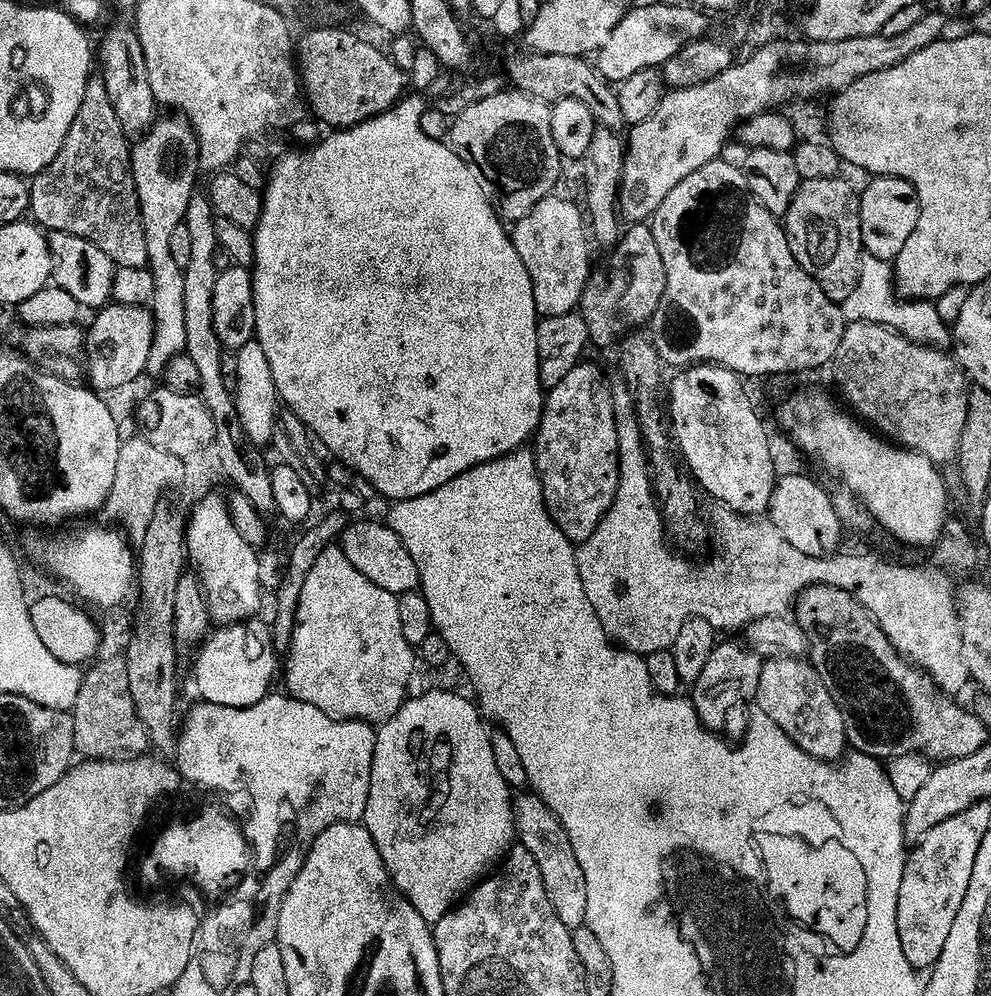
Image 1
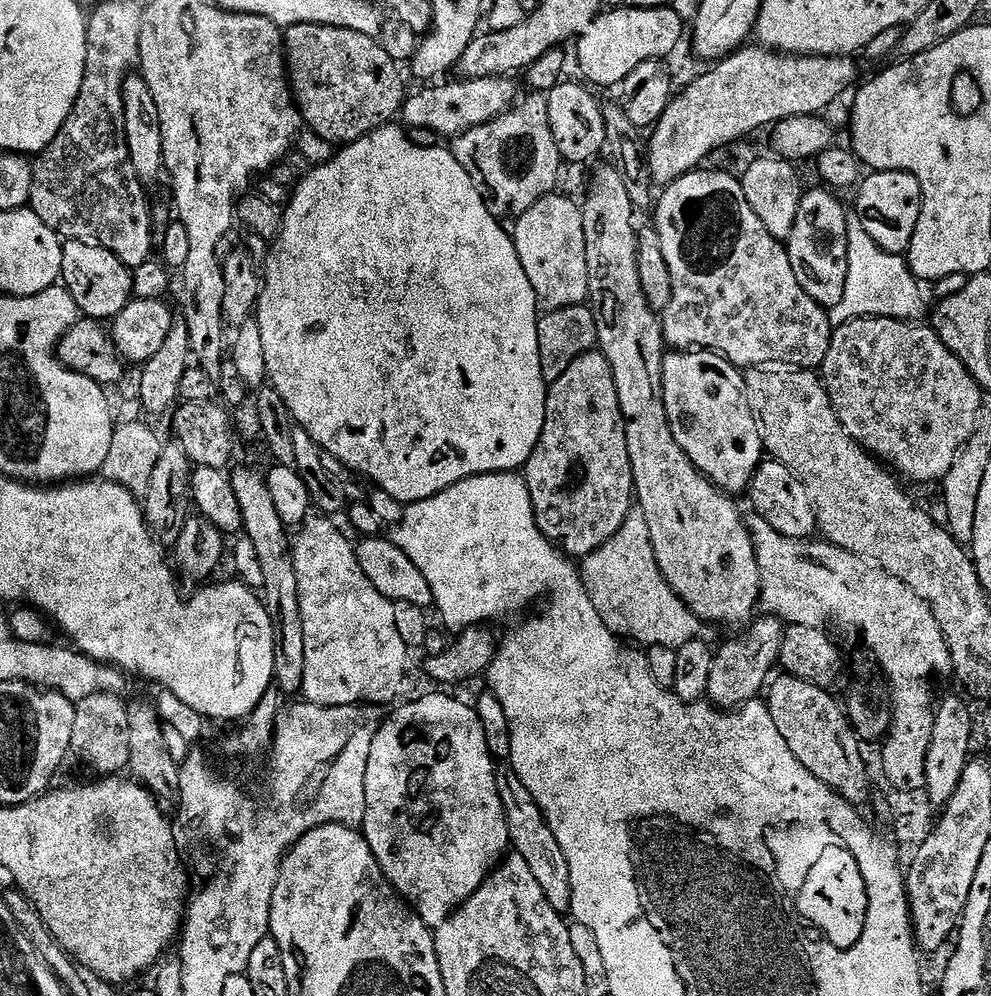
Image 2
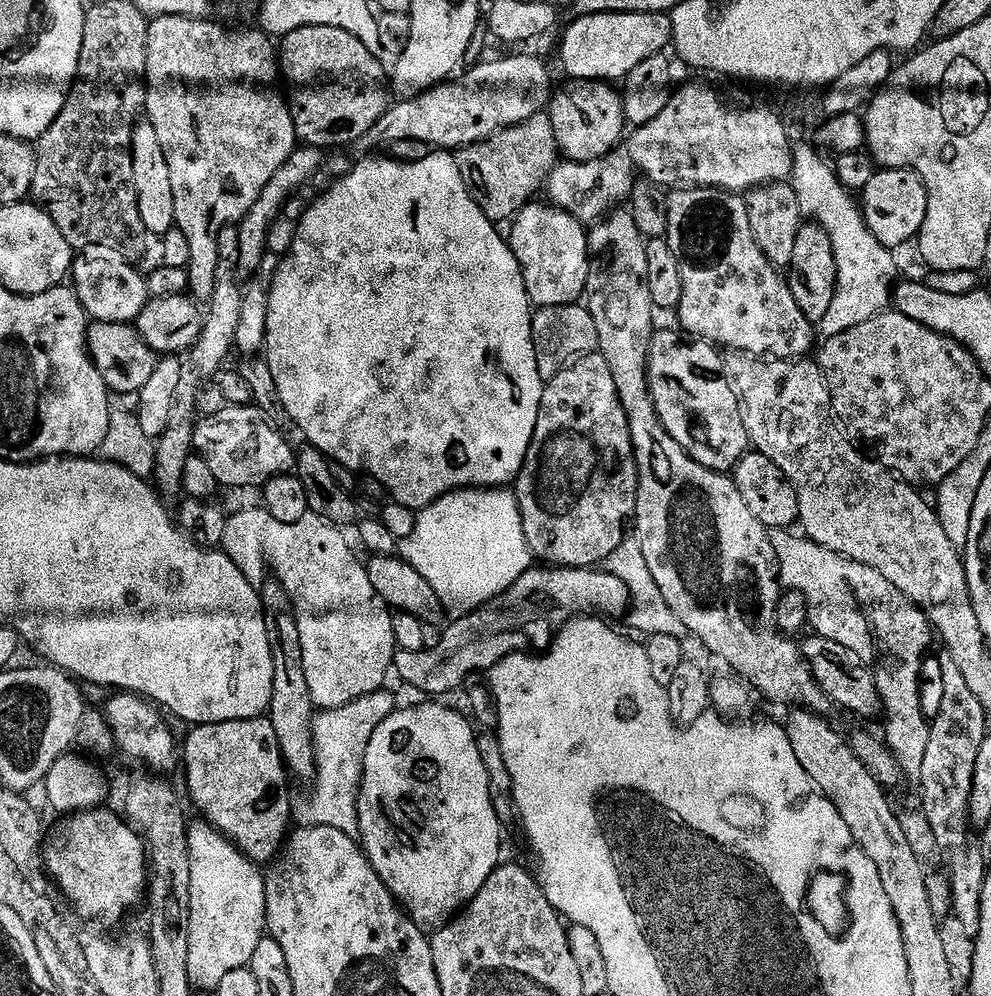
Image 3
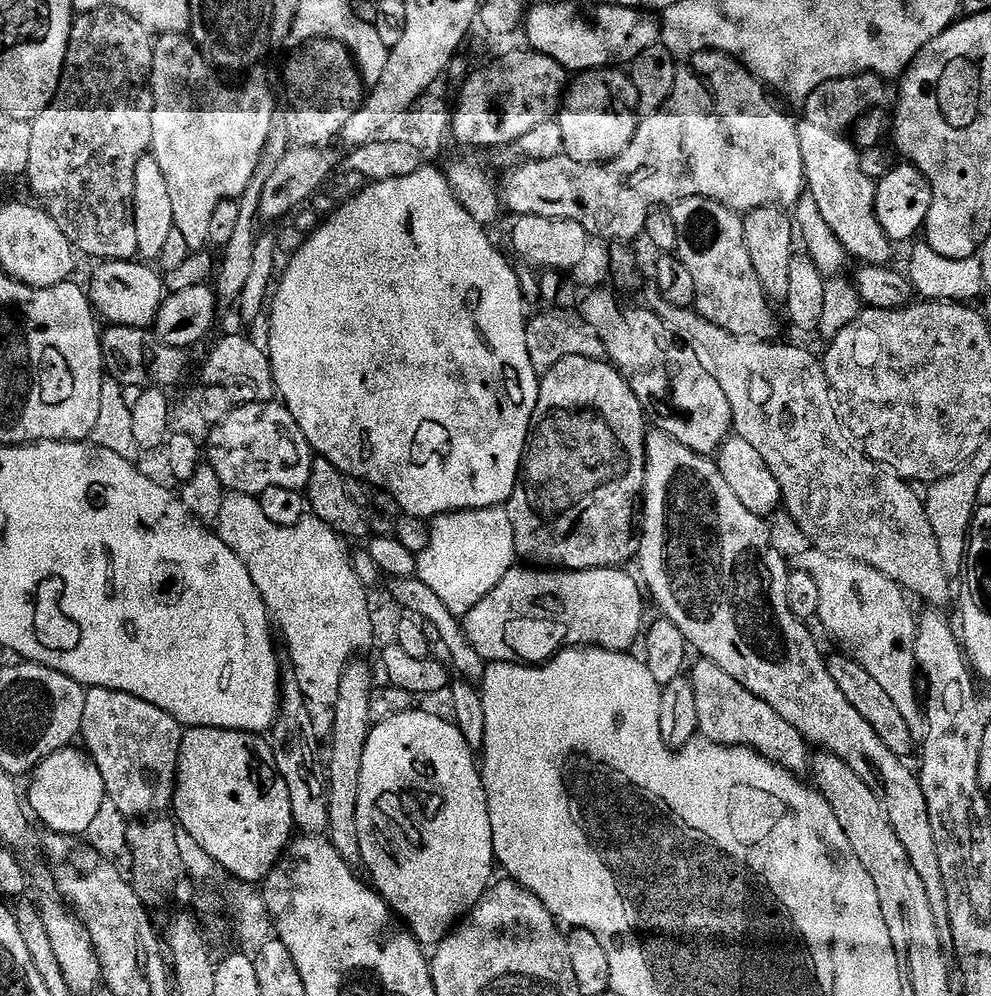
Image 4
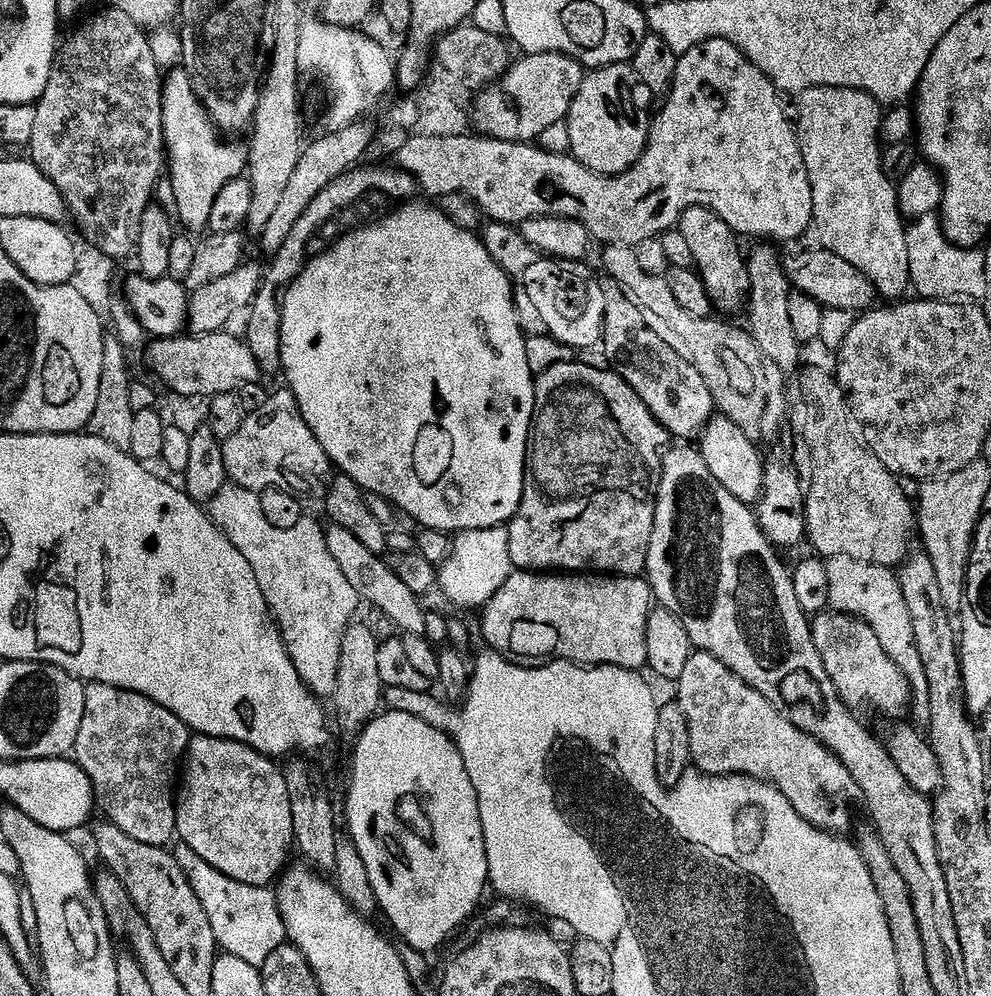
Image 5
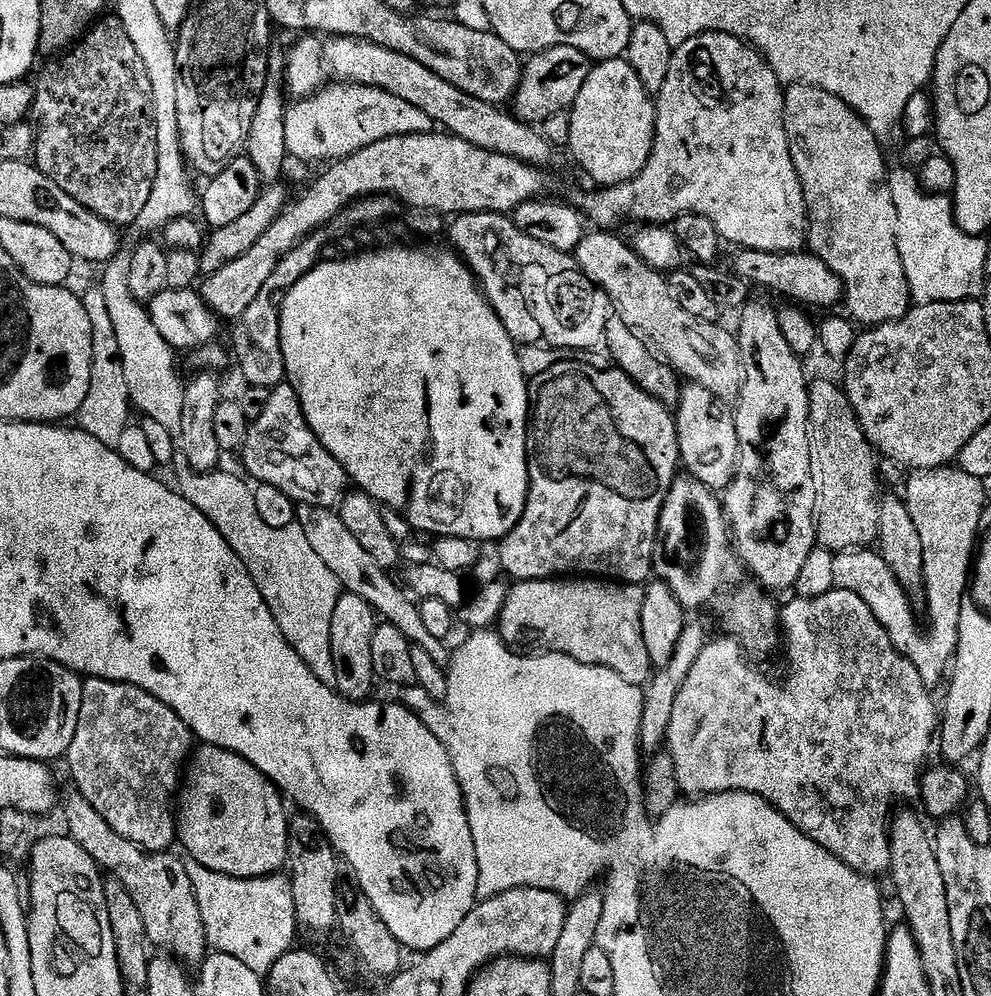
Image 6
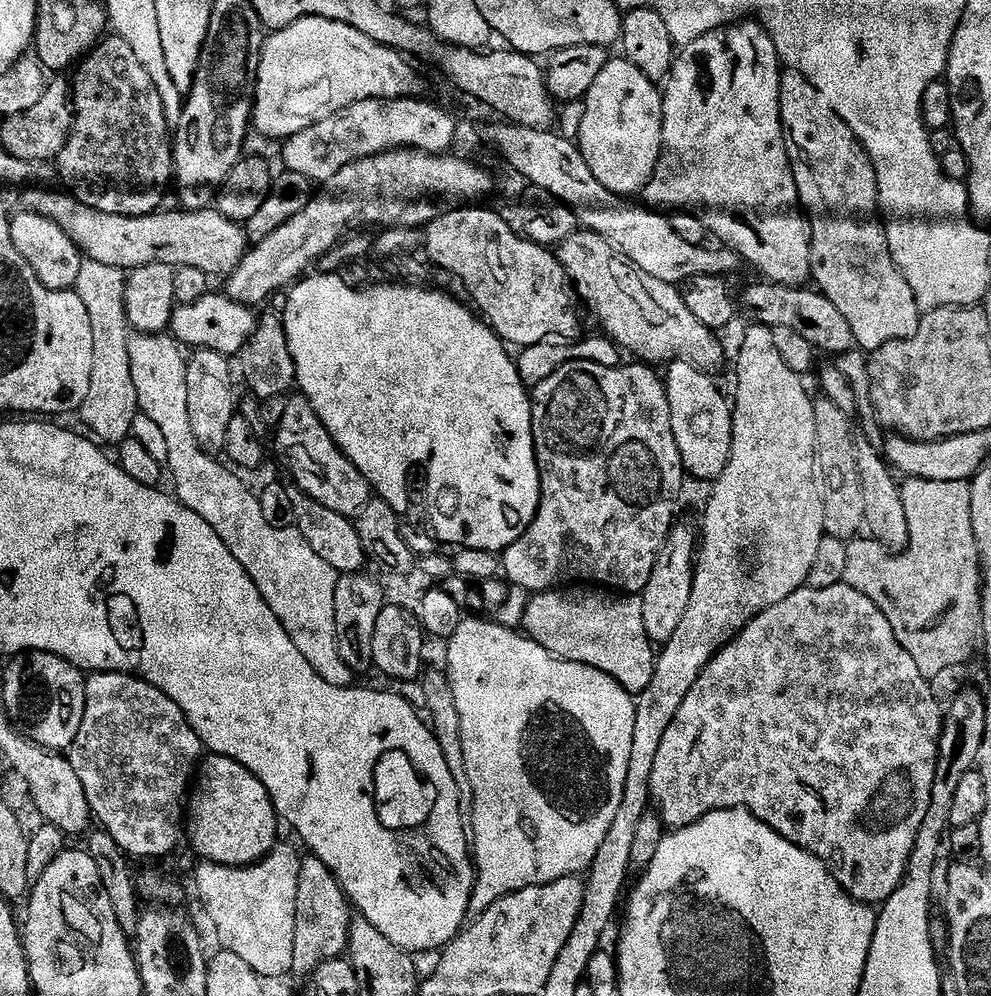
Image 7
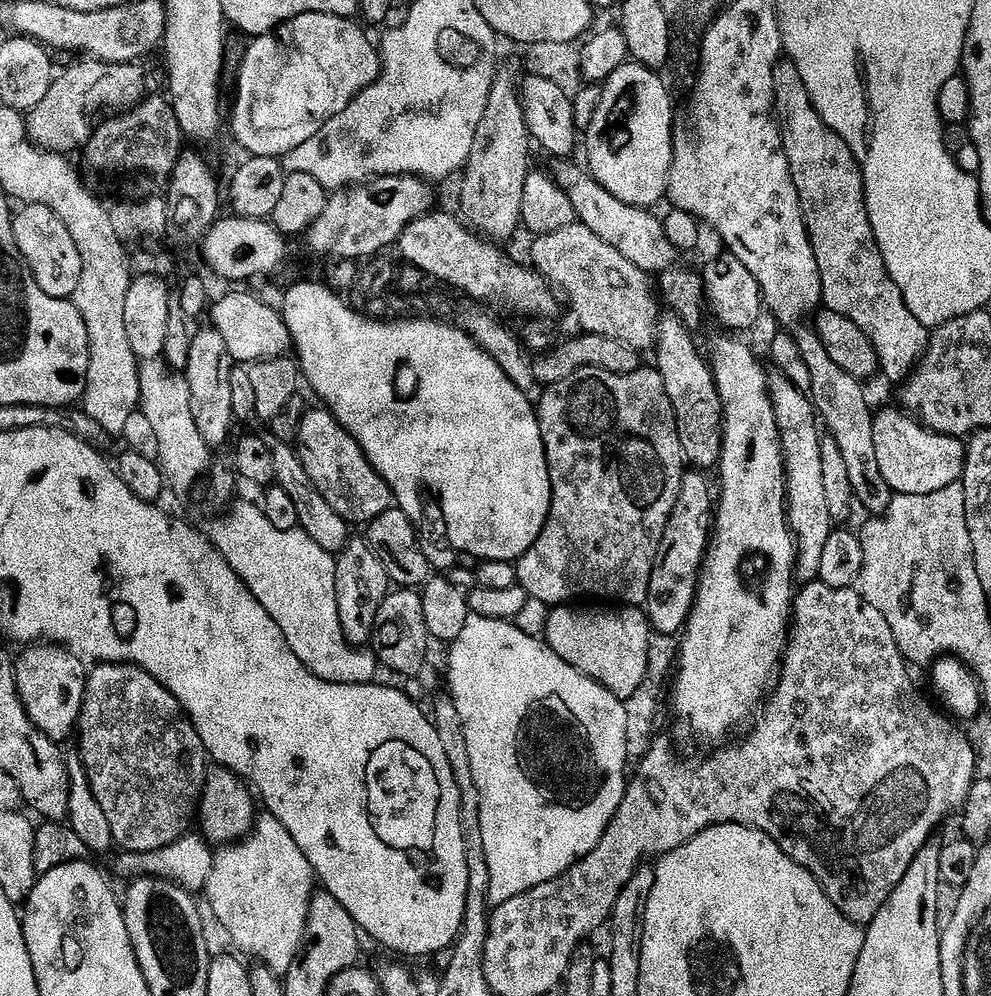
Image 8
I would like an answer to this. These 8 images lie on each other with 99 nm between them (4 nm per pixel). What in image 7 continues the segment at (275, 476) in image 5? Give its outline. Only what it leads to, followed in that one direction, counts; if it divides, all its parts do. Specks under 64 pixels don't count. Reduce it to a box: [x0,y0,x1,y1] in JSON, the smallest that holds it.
[270,394,373,518]

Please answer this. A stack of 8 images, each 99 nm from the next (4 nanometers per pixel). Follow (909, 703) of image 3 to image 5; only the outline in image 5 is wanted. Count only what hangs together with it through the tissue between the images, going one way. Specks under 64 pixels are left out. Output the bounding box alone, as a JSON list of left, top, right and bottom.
[827,556,928,706]

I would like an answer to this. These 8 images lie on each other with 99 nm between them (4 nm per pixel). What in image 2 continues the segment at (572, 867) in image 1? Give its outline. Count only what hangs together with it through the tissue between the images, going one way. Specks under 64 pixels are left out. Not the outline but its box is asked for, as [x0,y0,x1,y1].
[496,766,572,913]

